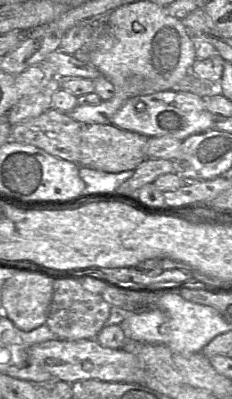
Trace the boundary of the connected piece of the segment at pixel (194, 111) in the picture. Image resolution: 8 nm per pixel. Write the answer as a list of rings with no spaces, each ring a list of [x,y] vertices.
[[[167,90],[128,99],[114,114],[110,124],[147,138],[168,136],[184,140],[214,128],[216,121],[206,109],[203,98],[189,92]]]

